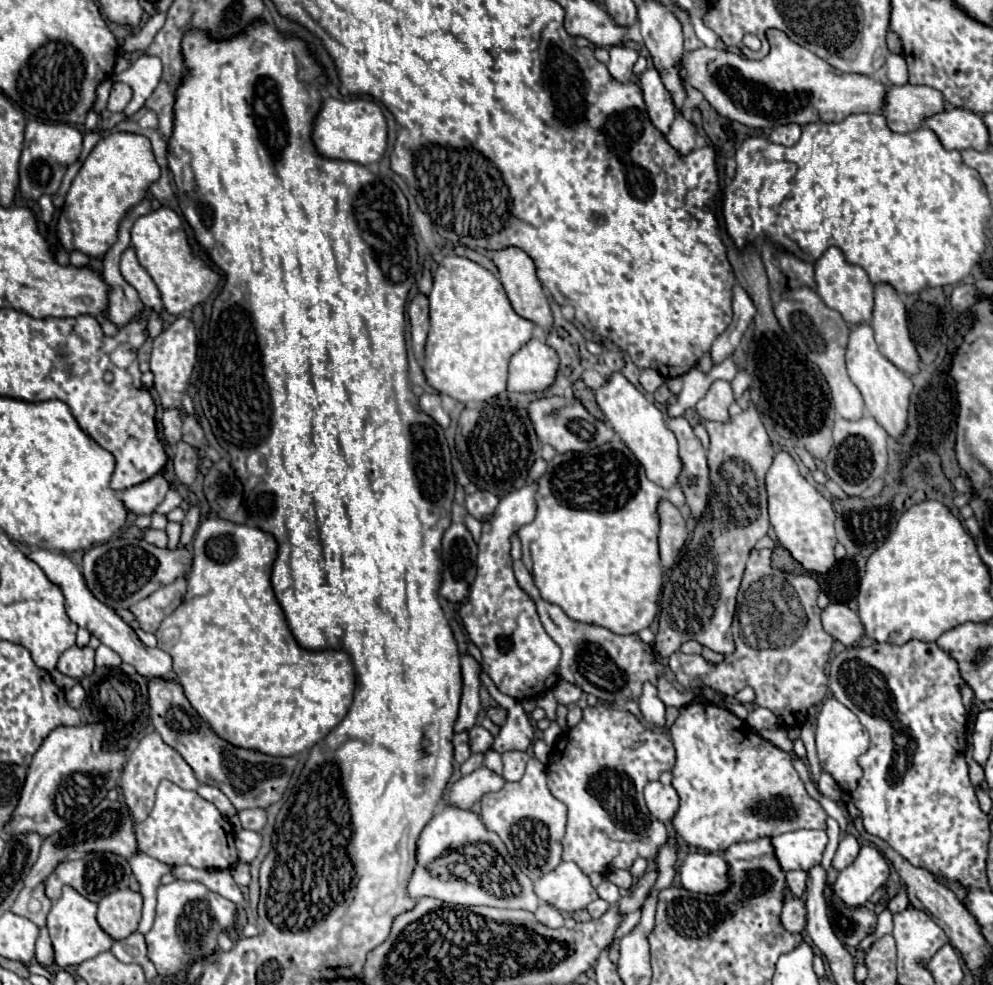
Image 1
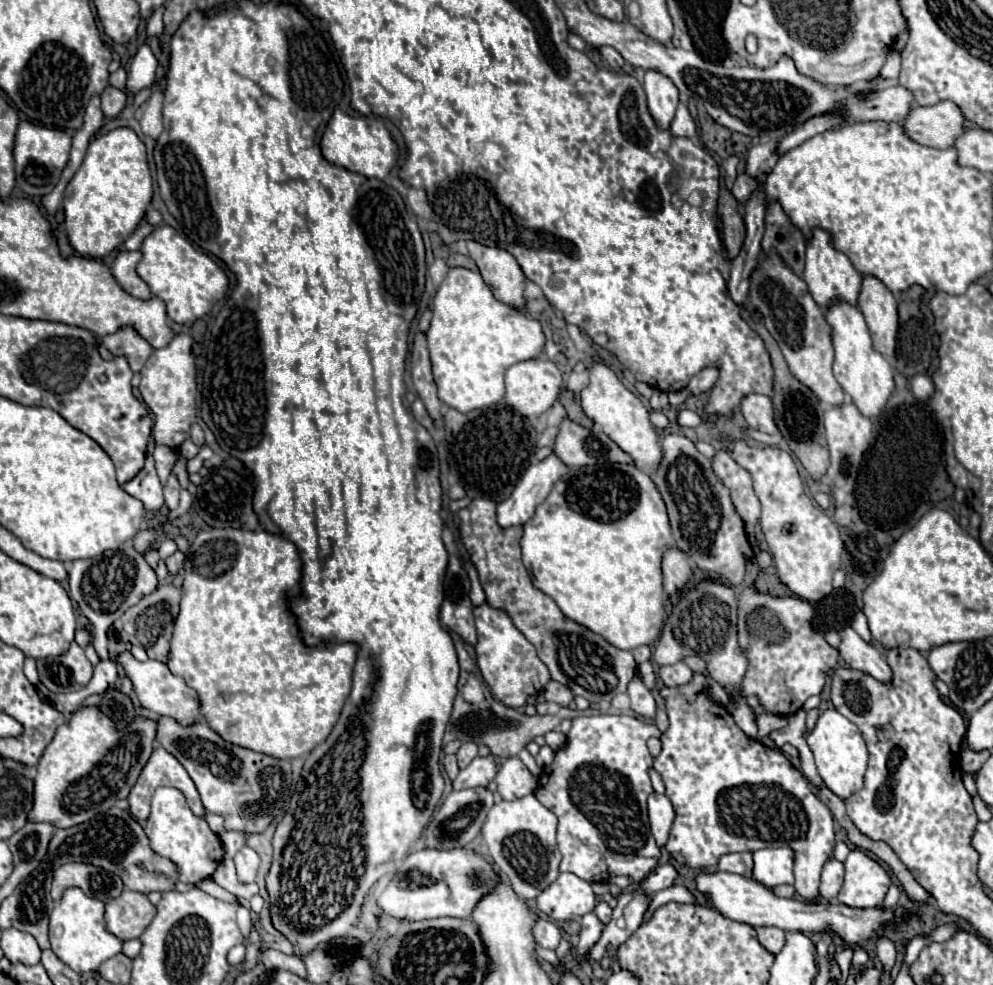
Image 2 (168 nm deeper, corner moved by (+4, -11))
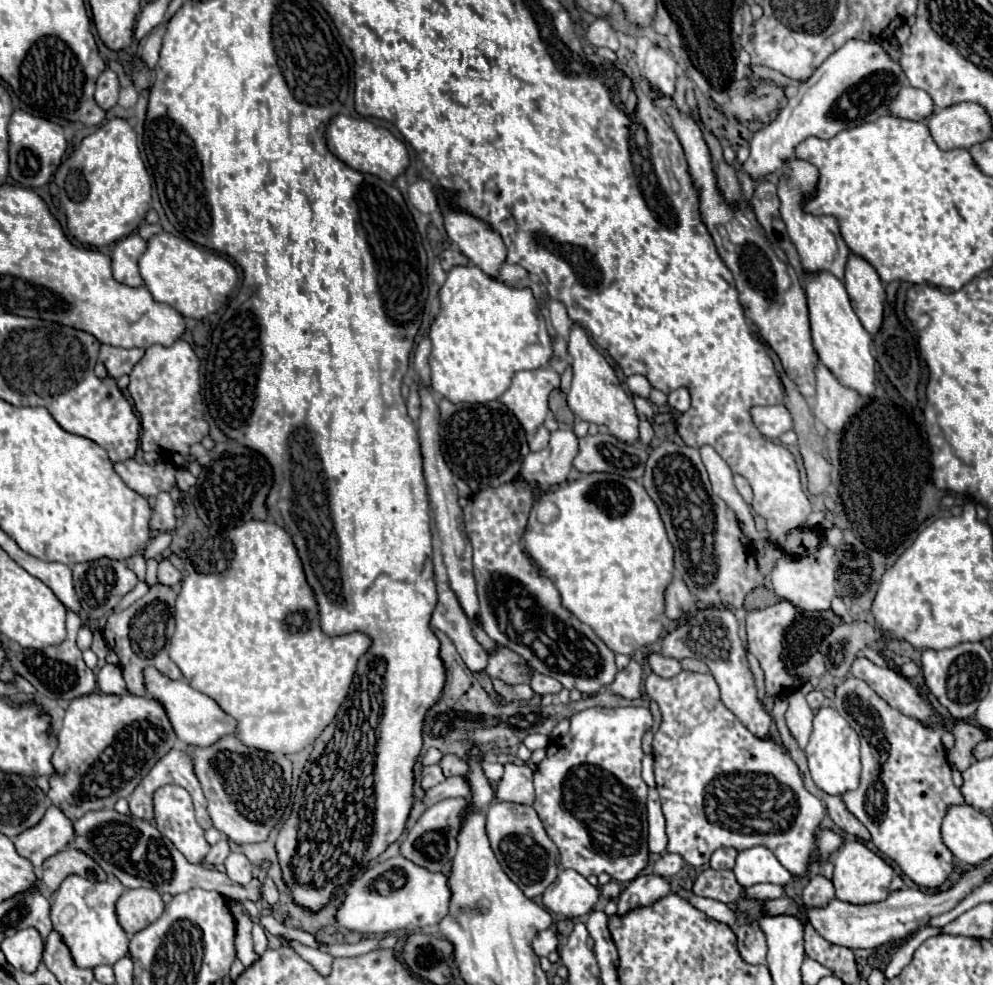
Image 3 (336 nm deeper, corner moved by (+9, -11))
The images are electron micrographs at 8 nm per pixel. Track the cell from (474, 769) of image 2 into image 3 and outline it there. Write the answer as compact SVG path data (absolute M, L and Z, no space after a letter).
M458 775L458 777L450 777L446 781L442 781L440 785L432 787L426 791L426 805L434 805L446 797L468 797L470 791L470 781L466 779L466 775Z

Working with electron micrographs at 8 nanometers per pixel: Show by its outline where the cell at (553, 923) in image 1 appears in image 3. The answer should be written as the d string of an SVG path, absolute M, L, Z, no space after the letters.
M552 929L540 931L540 933L536 935L534 943L532 943L532 947L534 947L534 951L536 951L538 957L546 957L550 951L556 949L556 945L558 945L558 941L556 941L556 935L554 935Z

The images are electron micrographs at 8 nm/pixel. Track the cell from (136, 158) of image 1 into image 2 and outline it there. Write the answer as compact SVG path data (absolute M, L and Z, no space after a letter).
M117 127L89 143L87 155L65 189L65 231L79 255L103 257L121 247L145 217L153 197L153 179L145 145L129 127Z

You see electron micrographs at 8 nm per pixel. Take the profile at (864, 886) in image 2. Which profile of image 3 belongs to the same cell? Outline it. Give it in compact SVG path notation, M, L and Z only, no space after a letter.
M860 841L846 843L838 849L834 857L834 887L836 887L836 897L846 903L874 903L882 901L888 897L888 887L892 879L892 867L880 859L876 853L872 853L866 845Z

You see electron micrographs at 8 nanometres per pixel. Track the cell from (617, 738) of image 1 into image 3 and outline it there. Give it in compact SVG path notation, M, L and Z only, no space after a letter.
M592 707L592 709L584 709L580 713L574 713L570 717L568 735L550 741L550 745L546 749L546 757L542 759L542 763L534 771L534 789L536 789L534 809L538 811L544 827L548 827L548 837L556 843L556 847L560 851L560 869L574 869L582 877L608 873L612 879L628 883L628 881L634 881L638 877L638 873L648 865L648 855L650 855L650 851L648 851L648 835L646 835L646 793L648 793L648 785L640 777L640 761L644 757L642 737L650 727L652 727L652 715L644 707L616 707L616 709Z

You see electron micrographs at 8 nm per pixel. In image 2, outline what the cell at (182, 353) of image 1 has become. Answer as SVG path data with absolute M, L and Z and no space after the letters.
M185 333L175 335L175 339L163 347L155 349L141 369L141 397L155 415L153 437L157 445L179 449L187 439L191 425L198 421L196 411L197 381L195 381L195 359L192 352L193 339Z

